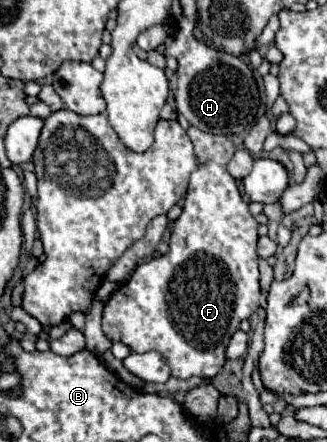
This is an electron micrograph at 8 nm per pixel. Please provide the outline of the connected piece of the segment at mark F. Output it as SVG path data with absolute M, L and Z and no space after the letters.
M189 127L187 135L191 137L193 145L195 145L195 157L199 161L199 167L191 173L191 179L189 179L189 189L187 189L187 195L185 195L185 205L183 205L183 213L179 215L179 219L175 221L173 225L173 233L171 233L171 239L169 239L169 253L167 255L157 255L153 259L147 259L143 261L135 271L133 275L129 277L129 281L125 281L111 297L109 301L105 303L105 309L103 309L103 319L101 319L101 327L103 327L103 333L107 339L111 341L117 341L117 343L123 343L127 345L131 351L135 353L147 353L147 351L159 351L161 355L167 357L169 361L169 367L171 367L171 375L177 377L177 379L189 379L189 377L201 377L203 381L211 381L211 377L215 377L221 367L225 365L225 349L227 349L227 341L233 337L233 333L239 329L239 323L243 319L249 319L251 313L257 311L259 307L259 269L257 269L257 221L253 219L253 215L249 213L247 209L247 203L243 201L239 189L237 189L237 183L235 179L231 177L231 173L227 171L227 163L231 161L233 153L235 153L235 147L233 143L225 137L225 135L213 135L213 133L203 133L199 131L197 127Z

